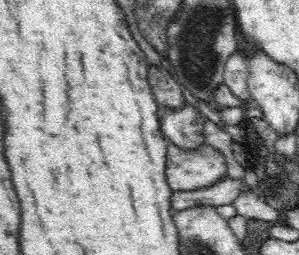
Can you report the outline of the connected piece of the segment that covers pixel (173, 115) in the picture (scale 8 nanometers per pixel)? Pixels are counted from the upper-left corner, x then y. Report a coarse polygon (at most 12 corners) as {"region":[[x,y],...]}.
{"region":[[186,104],[180,109],[158,107],[161,133],[184,150],[187,129],[196,109]]}

